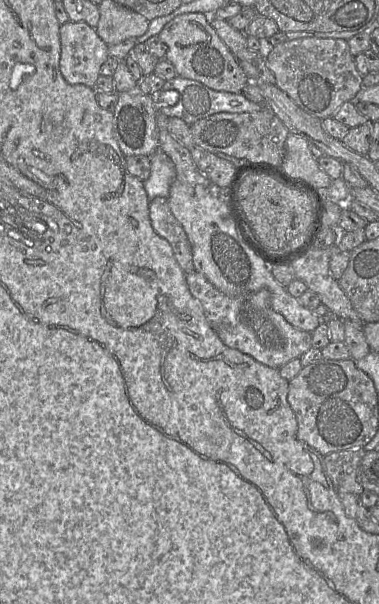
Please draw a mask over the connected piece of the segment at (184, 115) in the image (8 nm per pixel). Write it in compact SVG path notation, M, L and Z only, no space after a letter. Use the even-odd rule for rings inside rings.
M177 76L172 80L166 81L162 87L161 93L149 95L152 98L152 100L158 105L159 112L164 114L168 118L180 118L190 126L198 120L216 113L225 112L239 114L259 112L264 109L269 109L264 104L257 104L249 101L242 95L242 93L235 94L224 91L216 91L211 88L208 88L207 86L203 85L198 81L183 78L180 76ZM171 90L175 90L179 93L179 99L177 103L175 103L174 105L166 105L162 101L160 101L160 94Z

